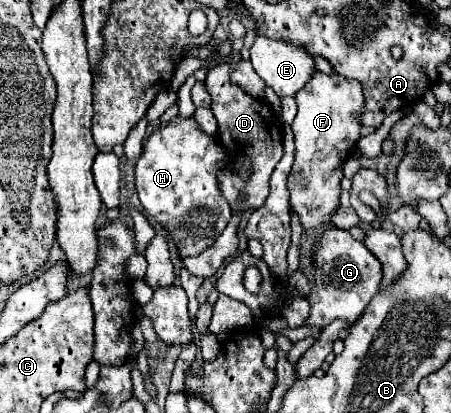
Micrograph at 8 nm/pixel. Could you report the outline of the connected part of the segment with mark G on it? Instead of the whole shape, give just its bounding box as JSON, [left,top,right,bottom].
[303,227,381,327]

